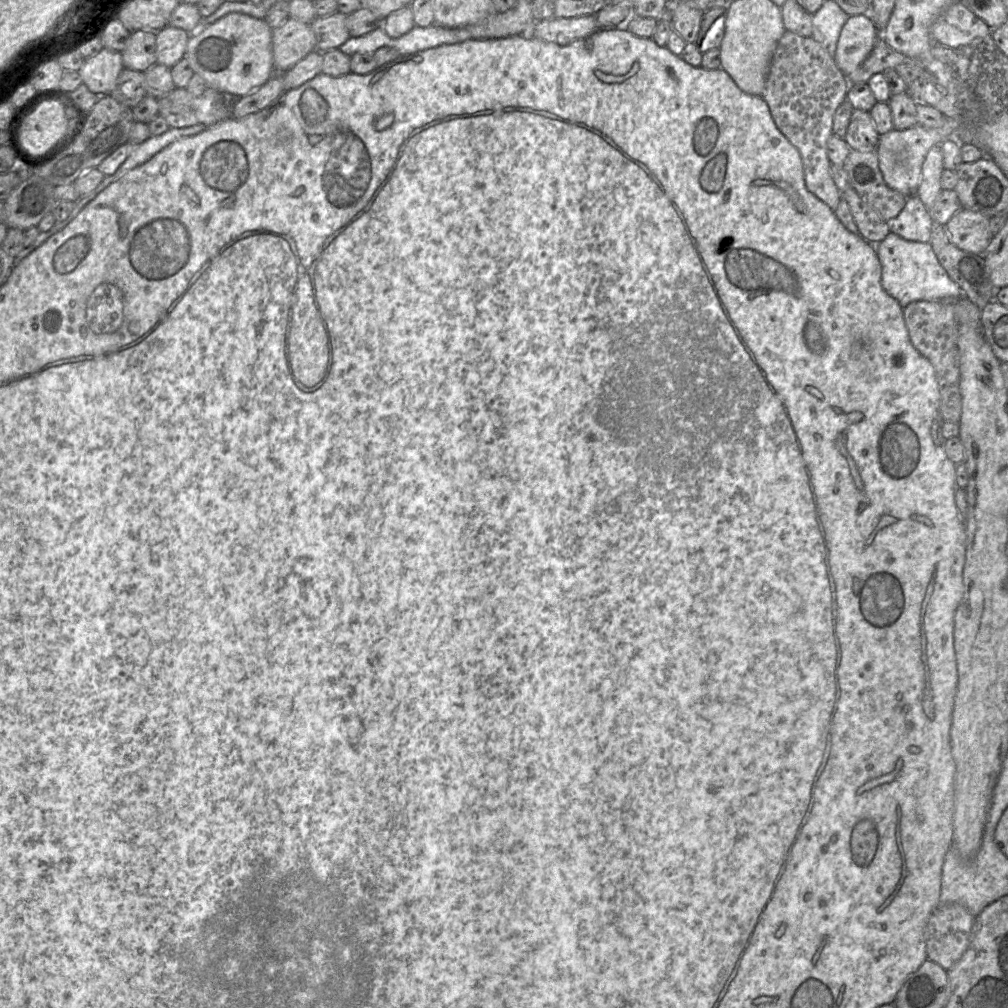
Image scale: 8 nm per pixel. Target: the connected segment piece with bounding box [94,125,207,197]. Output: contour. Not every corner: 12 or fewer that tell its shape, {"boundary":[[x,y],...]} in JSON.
{"boundary":[[204,125],[169,128],[131,147],[117,171],[104,176],[95,197],[129,170],[145,163],[181,137],[204,131]]}

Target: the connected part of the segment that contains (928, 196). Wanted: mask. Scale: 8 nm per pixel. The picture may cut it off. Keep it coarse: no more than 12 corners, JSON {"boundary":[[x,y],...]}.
{"boundary":[[940,145],[928,151],[917,196],[929,210],[944,170]]}

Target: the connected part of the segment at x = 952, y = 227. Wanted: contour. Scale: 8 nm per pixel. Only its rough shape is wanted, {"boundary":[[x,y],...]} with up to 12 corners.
{"boundary":[[960,208],[945,228],[956,247],[985,254],[990,218]]}

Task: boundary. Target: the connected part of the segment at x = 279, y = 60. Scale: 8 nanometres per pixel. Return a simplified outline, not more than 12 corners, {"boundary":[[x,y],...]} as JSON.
{"boundary":[[288,18],[272,30],[274,74],[316,50],[308,23]]}

